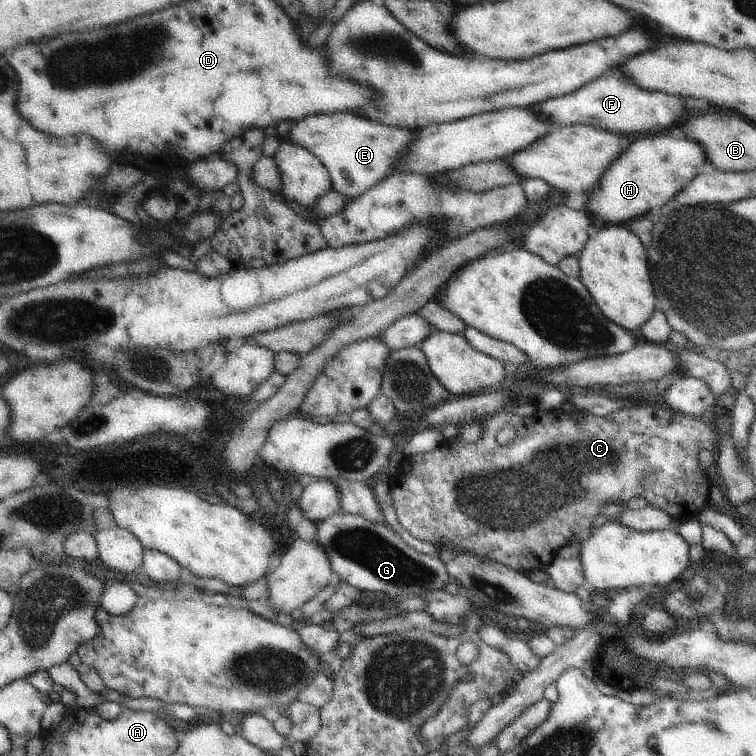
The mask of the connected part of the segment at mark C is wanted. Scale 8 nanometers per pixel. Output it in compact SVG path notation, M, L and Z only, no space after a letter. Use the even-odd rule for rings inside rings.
M641 404L638 408L622 408L608 416L594 416L590 412L573 410L571 412L563 409L550 410L550 412L536 411L533 419L520 417L510 410L500 411L482 420L482 437L474 443L457 443L456 440L444 442L437 450L427 454L412 455L402 460L398 471L390 478L393 506L397 515L398 523L402 525L405 532L421 541L429 542L438 547L439 545L451 545L454 549L461 549L466 553L473 553L484 561L495 561L514 571L524 573L530 568L544 570L556 557L559 550L568 540L573 540L575 534L584 530L598 516L602 506L610 504L625 504L634 497L643 497L650 507L665 511L672 519L684 523L693 520L709 507L711 492L711 480L709 474L699 466L699 454L701 450L718 452L718 434L711 422L694 419L688 415L676 414L664 408L654 408L647 404ZM512 424L516 428L516 436L512 444L502 446L496 440L497 434L506 426Z

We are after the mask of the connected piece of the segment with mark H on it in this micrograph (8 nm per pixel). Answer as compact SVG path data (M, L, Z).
M648 136L627 144L622 154L608 166L602 174L598 188L592 193L586 192L589 199L586 208L604 222L628 222L640 218L652 208L660 208L675 195L682 192L700 173L700 167L706 162L702 144L688 138L672 136Z

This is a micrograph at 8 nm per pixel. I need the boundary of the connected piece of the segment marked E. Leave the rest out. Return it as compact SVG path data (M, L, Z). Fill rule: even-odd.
M350 112L312 114L282 128L280 141L293 142L309 150L328 169L332 186L344 198L358 198L382 179L396 173L400 156L412 144L414 134L406 128L392 128Z

